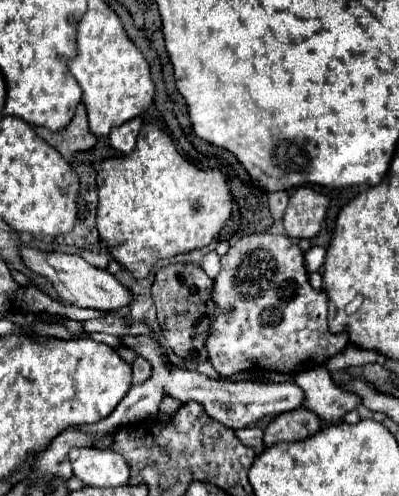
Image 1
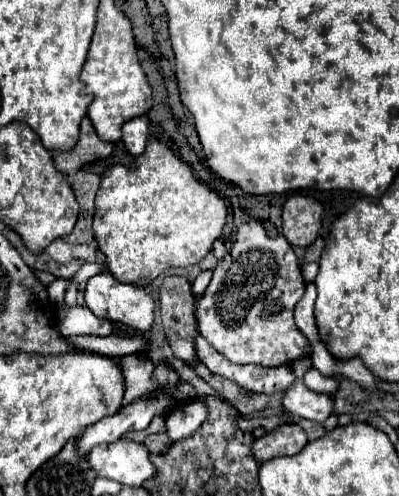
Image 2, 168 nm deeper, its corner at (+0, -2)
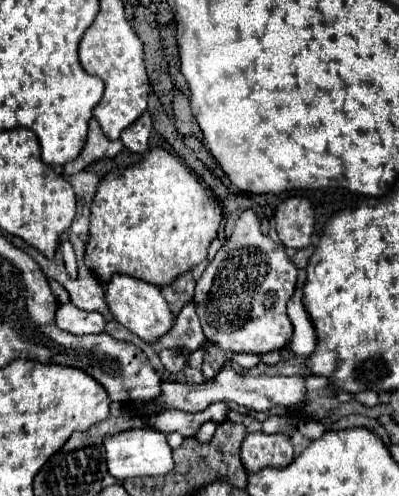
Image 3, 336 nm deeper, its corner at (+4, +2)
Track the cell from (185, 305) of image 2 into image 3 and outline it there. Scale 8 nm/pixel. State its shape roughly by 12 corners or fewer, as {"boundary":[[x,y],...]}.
{"boundary":[[174,349],[158,353],[162,365],[170,373],[180,373],[186,359]]}

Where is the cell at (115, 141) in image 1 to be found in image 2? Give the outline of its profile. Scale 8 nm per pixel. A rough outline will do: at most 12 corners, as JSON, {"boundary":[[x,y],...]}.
{"boundary":[[148,119],[122,125],[122,143],[132,155],[144,151]]}

